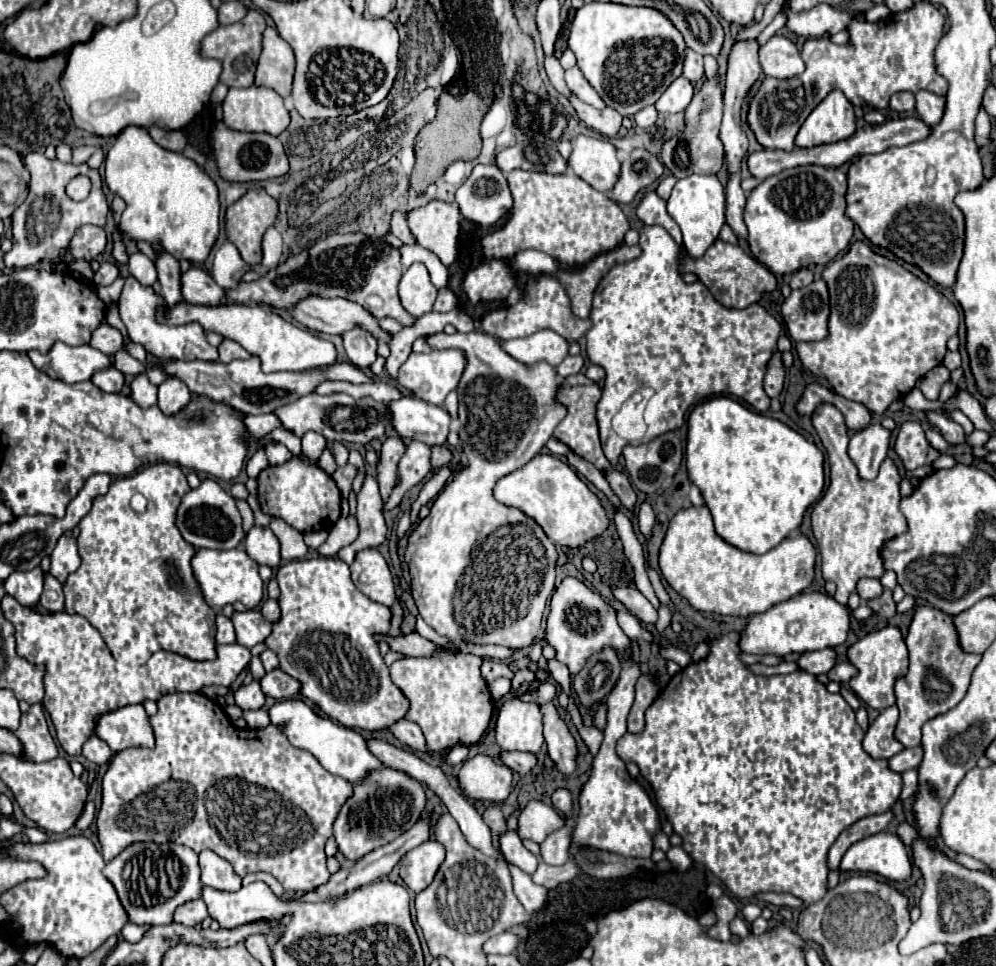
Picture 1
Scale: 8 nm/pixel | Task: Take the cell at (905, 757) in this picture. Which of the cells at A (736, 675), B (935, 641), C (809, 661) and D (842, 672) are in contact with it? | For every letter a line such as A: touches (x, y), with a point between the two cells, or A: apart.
A: touches (892, 769)
B: touches (911, 747)
C: apart
D: apart

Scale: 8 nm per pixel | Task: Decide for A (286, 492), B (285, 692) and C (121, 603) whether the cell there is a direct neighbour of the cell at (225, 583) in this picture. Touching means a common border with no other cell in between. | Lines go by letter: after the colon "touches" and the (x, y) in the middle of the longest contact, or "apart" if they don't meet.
A: apart
B: apart
C: touches (197, 584)

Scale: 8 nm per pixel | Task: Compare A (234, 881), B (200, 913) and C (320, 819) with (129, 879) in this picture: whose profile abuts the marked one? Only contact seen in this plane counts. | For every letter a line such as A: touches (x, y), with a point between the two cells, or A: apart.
A: touches (199, 870)
B: touches (182, 904)
C: touches (154, 842)

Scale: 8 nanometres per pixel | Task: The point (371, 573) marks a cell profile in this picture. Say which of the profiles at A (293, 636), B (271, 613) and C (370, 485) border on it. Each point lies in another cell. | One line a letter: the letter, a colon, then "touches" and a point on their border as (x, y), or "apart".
A: touches (363, 592)
B: apart
C: touches (359, 552)

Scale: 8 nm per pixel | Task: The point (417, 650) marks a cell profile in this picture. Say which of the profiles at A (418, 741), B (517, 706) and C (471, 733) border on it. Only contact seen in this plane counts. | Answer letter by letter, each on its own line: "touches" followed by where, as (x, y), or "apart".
A: apart
B: apart
C: touches (433, 655)

